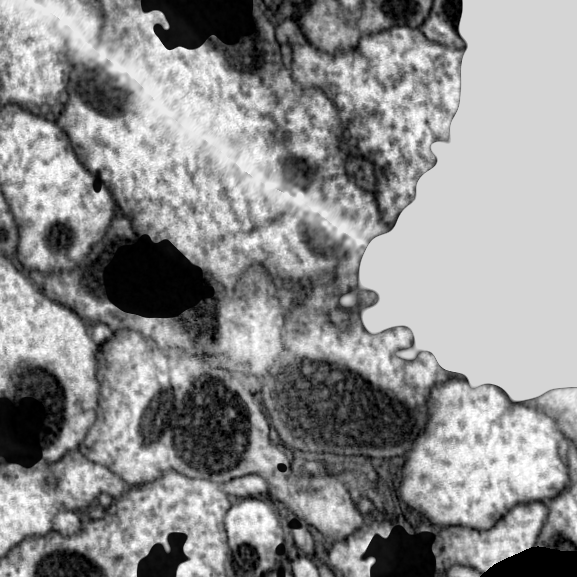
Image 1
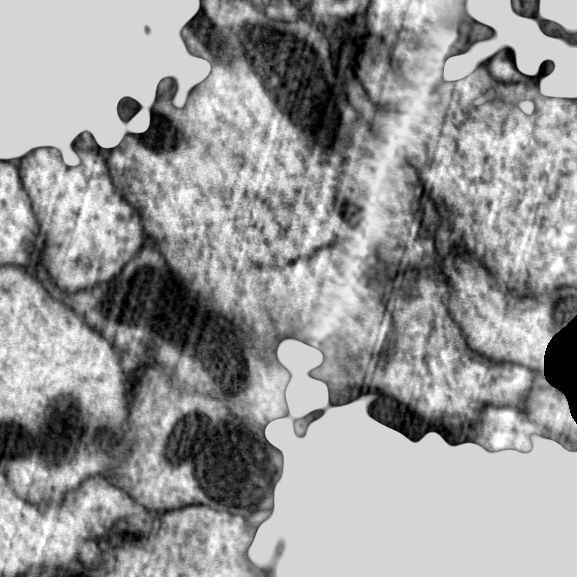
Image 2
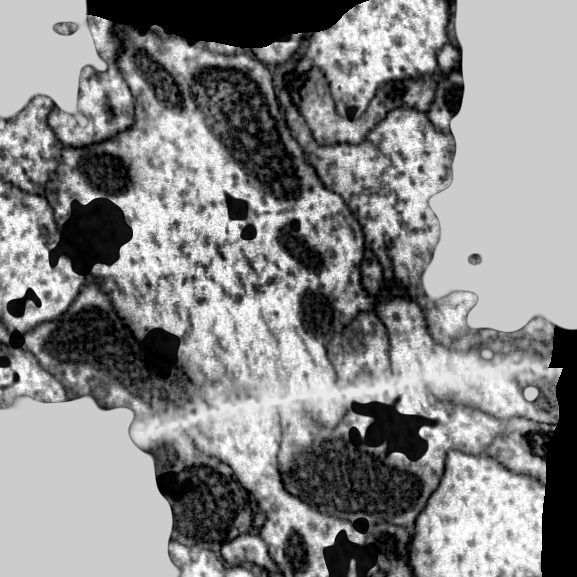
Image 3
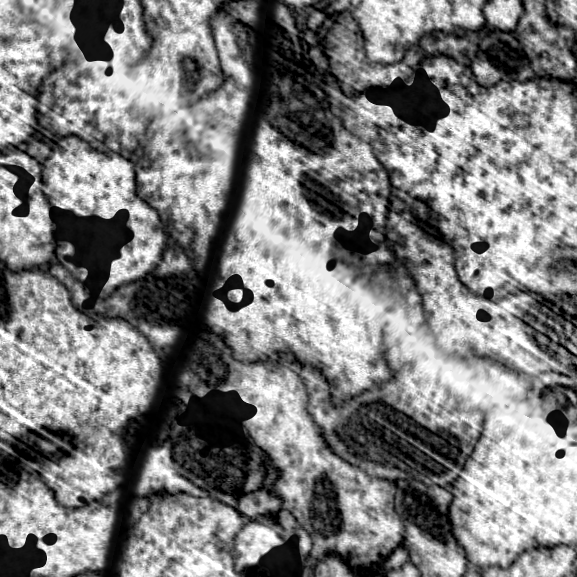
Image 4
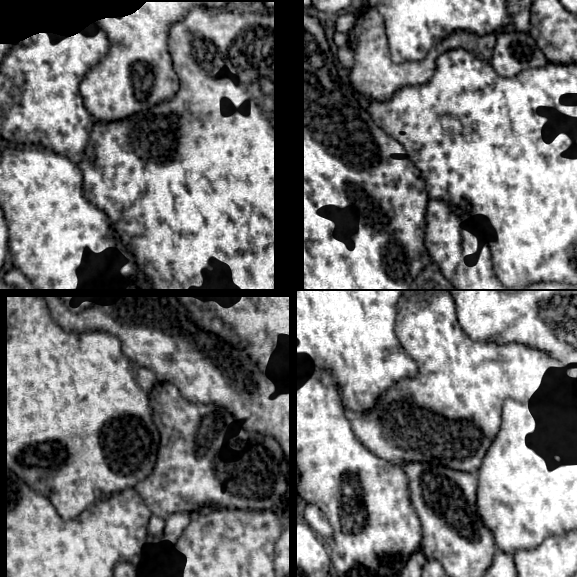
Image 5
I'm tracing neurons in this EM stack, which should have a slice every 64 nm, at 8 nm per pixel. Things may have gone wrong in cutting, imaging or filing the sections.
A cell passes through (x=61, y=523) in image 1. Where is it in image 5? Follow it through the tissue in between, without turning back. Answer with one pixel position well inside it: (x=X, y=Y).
(x=125, y=574)

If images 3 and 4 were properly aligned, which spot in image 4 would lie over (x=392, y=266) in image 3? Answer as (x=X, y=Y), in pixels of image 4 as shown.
(x=423, y=215)

